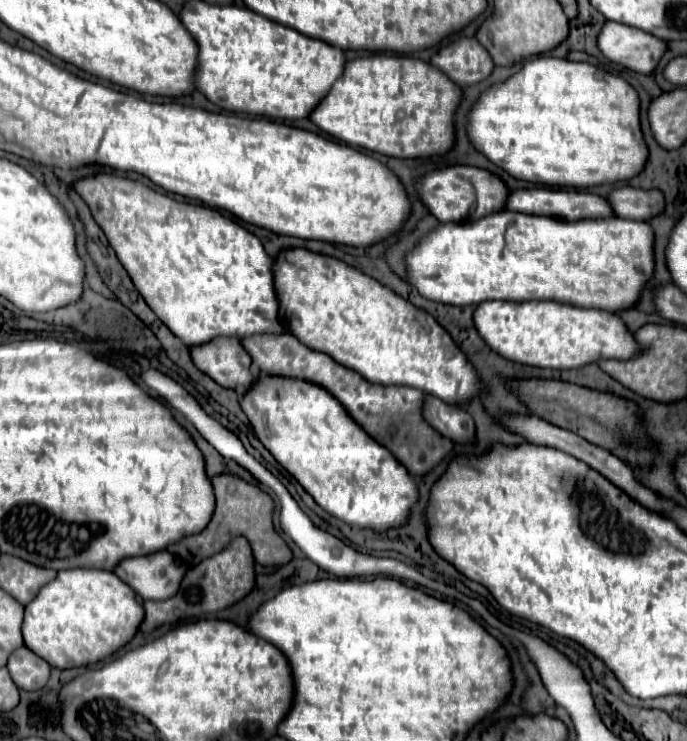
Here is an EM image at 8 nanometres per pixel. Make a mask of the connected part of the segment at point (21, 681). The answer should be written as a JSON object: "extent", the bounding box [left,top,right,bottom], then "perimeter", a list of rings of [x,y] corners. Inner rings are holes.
{"extent":[7,647,49,691],"perimeter":[[[17,647],[7,661],[7,669],[15,685],[23,691],[37,691],[49,679],[49,663],[27,647]]]}

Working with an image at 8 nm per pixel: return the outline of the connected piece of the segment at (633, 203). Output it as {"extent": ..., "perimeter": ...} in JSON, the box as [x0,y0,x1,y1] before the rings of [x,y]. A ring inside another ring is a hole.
{"extent":[607,187,663,221],"perimeter":[[[617,187],[607,193],[607,203],[617,217],[647,221],[663,209],[663,195],[659,191],[643,191],[635,187]]]}

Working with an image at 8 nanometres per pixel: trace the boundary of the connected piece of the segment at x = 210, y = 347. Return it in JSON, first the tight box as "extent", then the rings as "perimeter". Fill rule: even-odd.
{"extent":[191,339,257,391],"perimeter":[[[215,339],[191,349],[191,357],[199,371],[225,389],[237,391],[243,387],[247,391],[257,379],[251,369],[251,357],[245,353],[239,339]]]}

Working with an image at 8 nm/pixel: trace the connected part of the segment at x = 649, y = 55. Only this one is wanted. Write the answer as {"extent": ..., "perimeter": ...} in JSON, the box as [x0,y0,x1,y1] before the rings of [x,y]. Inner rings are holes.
{"extent":[597,21,667,75],"perimeter":[[[607,21],[599,31],[597,47],[609,61],[649,75],[657,67],[667,45],[635,27]]]}

